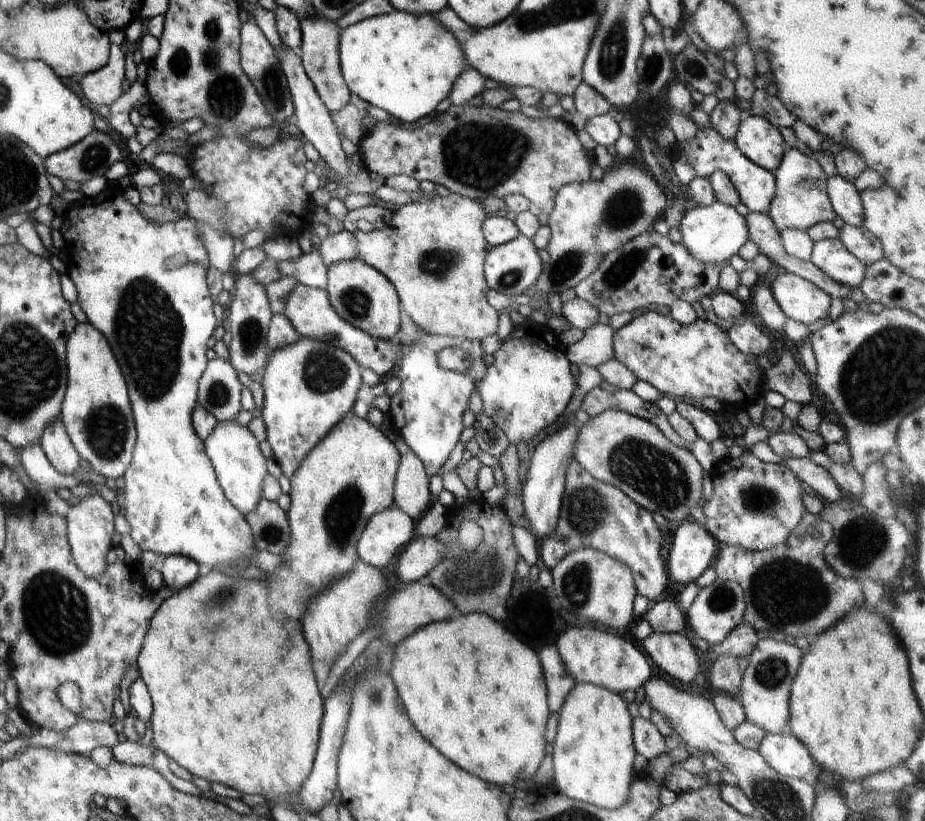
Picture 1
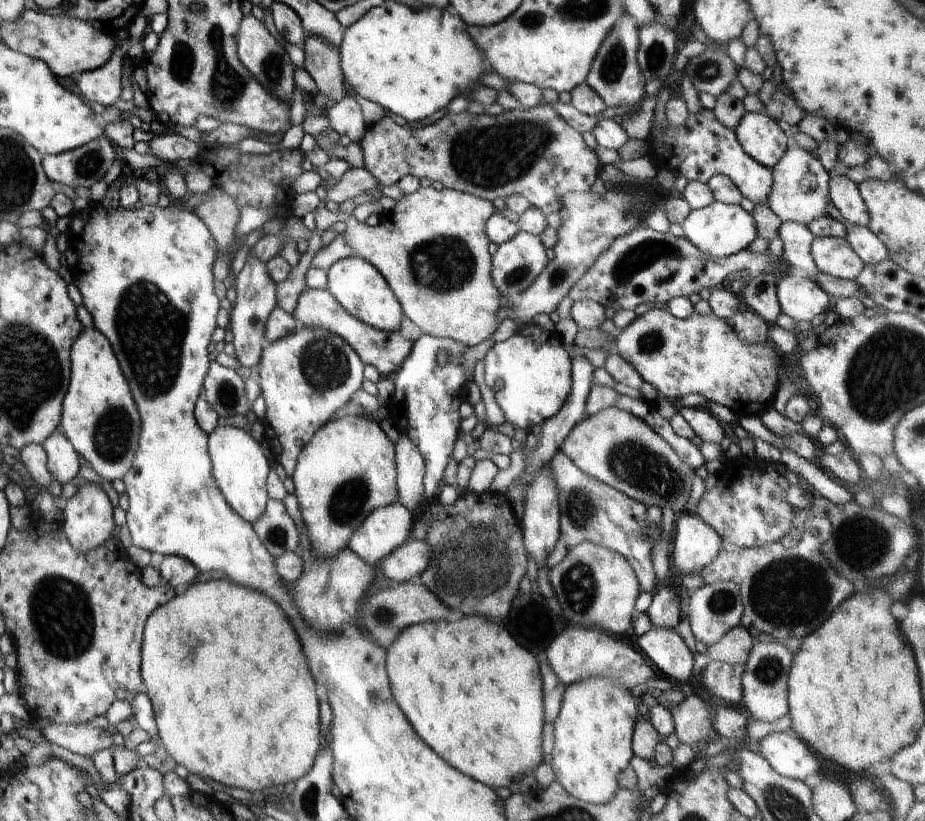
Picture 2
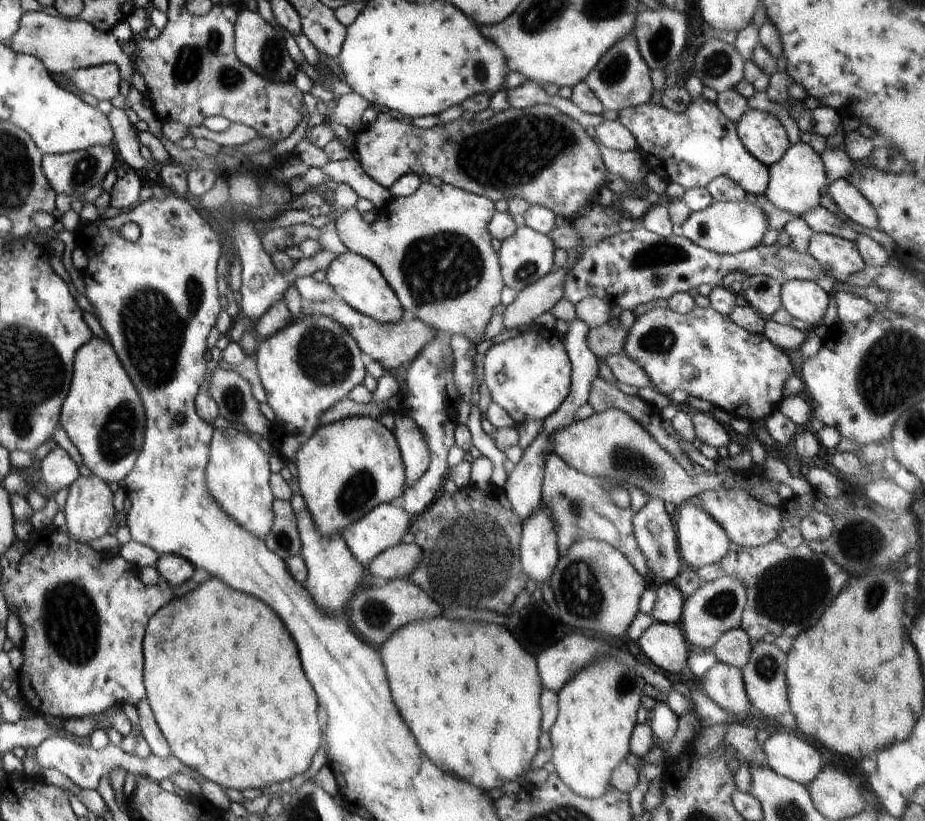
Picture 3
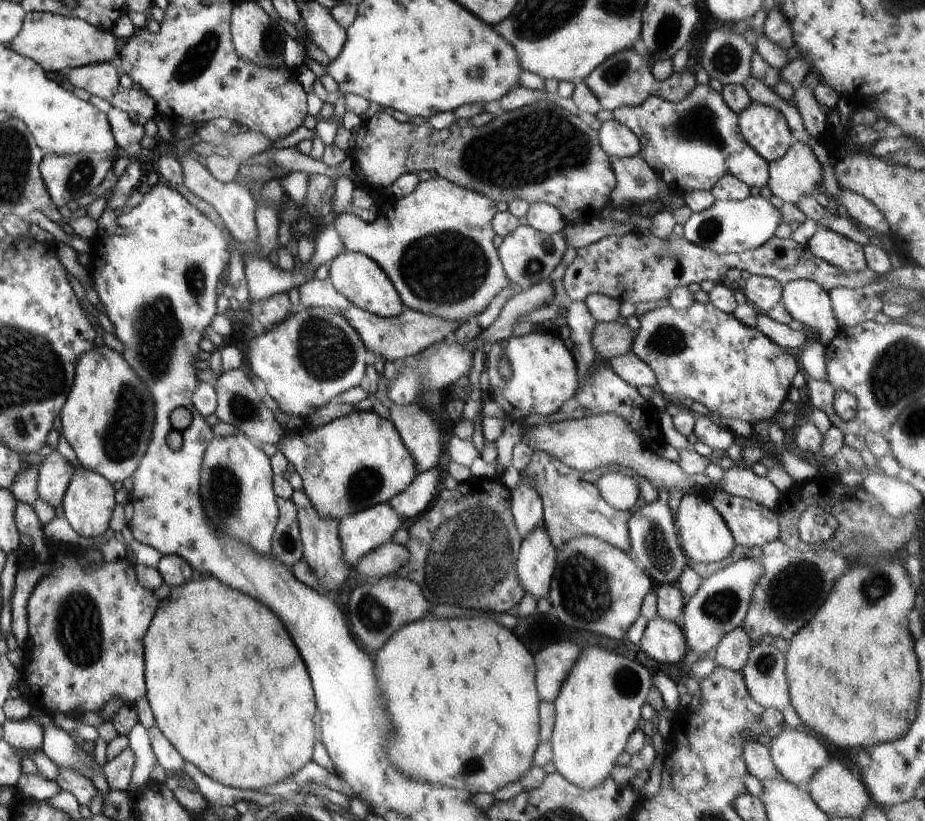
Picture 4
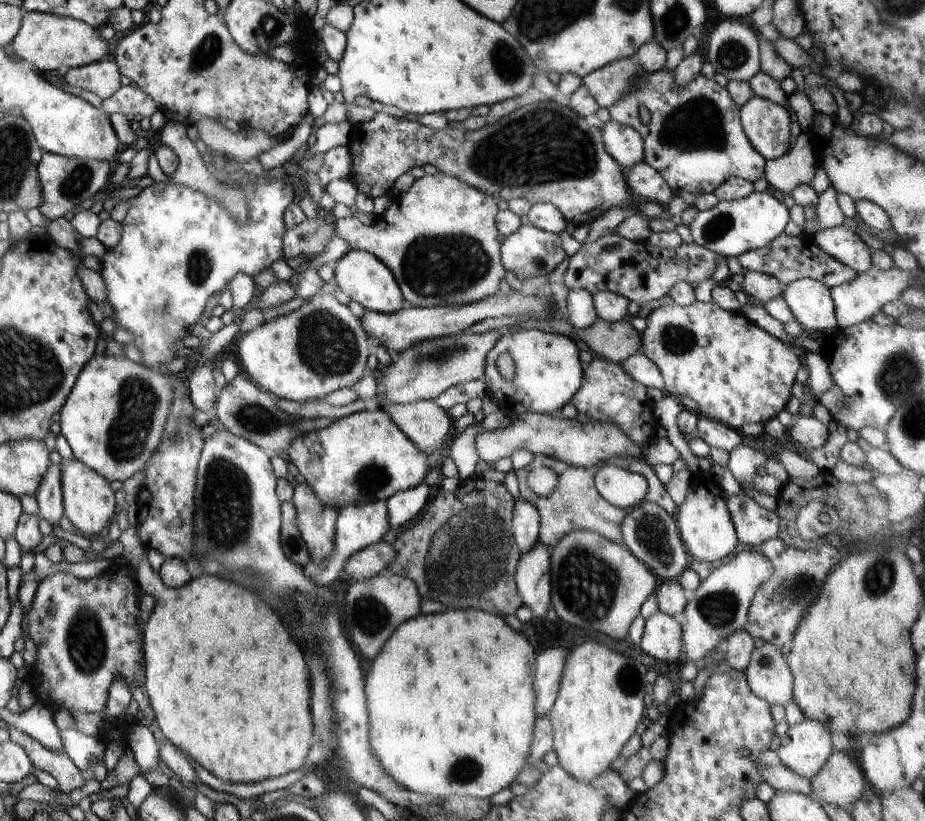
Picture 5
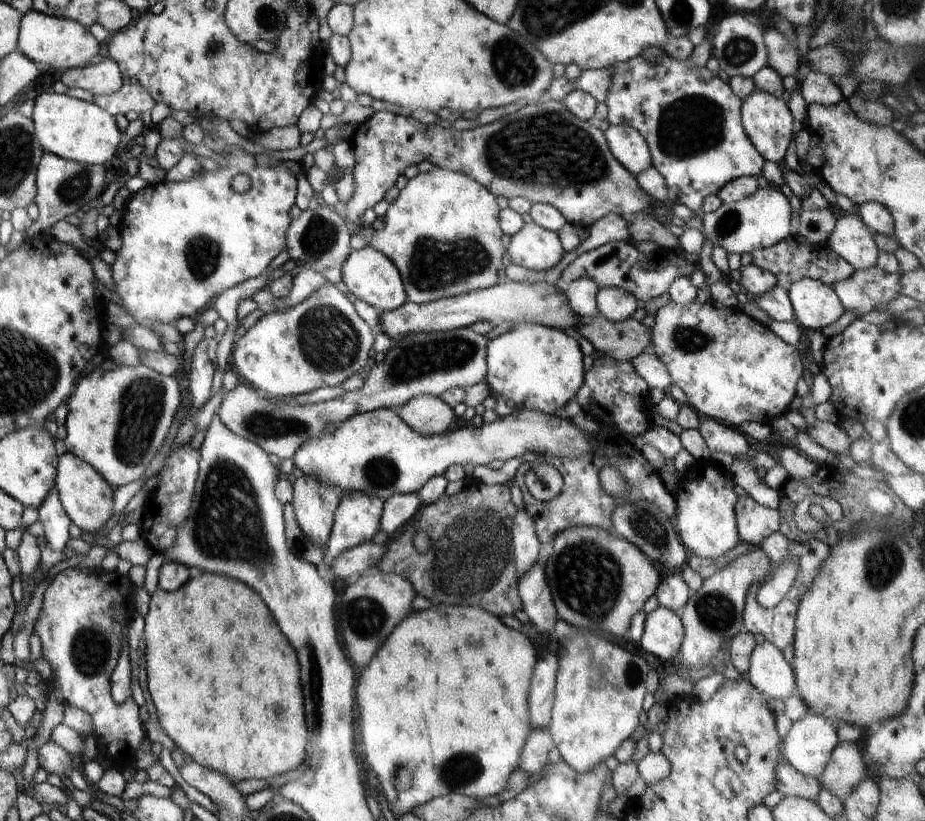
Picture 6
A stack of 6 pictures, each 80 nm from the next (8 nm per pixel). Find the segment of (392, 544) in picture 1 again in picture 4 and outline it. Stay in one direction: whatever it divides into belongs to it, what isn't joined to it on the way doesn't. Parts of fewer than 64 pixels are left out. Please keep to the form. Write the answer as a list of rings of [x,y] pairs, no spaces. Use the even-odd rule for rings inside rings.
[[[388,503],[358,510],[339,519],[338,536],[344,562],[353,569],[360,560],[384,544],[393,543],[396,530],[407,526]]]

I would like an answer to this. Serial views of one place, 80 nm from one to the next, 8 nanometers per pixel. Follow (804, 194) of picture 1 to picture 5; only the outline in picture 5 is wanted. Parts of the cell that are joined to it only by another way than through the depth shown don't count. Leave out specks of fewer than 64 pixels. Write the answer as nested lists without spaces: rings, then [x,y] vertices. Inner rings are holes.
[[[801,133],[786,155],[766,162],[764,176],[769,189],[780,196],[791,194],[800,184],[810,185],[816,171],[817,162],[811,134]]]

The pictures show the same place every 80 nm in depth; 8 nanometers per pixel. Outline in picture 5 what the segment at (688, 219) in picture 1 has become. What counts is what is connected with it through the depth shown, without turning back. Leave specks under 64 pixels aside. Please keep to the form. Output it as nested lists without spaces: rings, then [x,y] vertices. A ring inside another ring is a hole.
[[[770,189],[754,192],[747,198],[736,201],[719,201],[710,210],[698,212],[698,216],[688,226],[694,244],[702,246],[724,257],[738,257],[744,252],[766,248],[778,236],[785,234],[790,222],[790,212],[781,197]]]

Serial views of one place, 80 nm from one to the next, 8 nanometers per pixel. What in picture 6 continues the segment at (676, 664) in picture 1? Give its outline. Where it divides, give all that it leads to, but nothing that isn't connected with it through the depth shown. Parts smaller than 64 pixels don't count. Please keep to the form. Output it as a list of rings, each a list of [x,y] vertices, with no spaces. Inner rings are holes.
[[[658,607],[647,614],[644,634],[639,645],[664,662],[677,660],[685,631],[676,613]]]

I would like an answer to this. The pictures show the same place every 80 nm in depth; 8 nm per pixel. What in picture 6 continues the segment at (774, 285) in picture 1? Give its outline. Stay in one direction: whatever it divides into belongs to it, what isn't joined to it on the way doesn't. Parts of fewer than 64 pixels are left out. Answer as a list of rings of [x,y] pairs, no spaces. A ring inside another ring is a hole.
[[[806,278],[791,285],[787,290],[795,322],[803,331],[822,332],[834,324],[846,311],[834,290],[822,282]]]

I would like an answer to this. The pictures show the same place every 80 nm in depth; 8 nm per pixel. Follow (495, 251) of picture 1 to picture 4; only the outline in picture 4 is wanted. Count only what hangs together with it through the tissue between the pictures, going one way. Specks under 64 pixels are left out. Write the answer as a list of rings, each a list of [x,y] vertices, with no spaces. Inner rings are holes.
[[[519,225],[512,234],[504,238],[497,250],[508,281],[518,284],[523,289],[547,280],[560,263],[566,249],[564,234],[543,234],[532,226]]]

